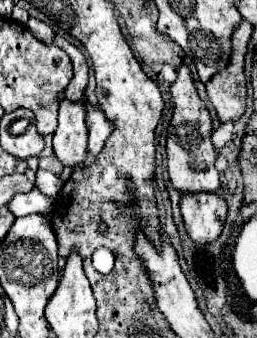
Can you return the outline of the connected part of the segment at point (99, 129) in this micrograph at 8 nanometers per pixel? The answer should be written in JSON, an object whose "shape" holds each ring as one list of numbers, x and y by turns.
{"shape":[[85,101,85,111,87,111,85,123,87,123,87,129,89,129,89,151,93,155,99,155,99,151,103,149,103,143,111,135,113,125,107,121,103,111,93,107,89,101]]}

